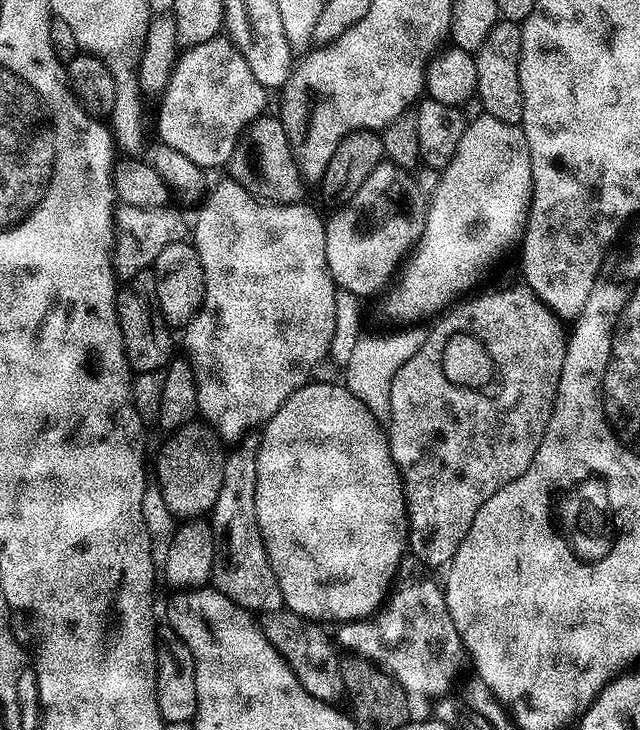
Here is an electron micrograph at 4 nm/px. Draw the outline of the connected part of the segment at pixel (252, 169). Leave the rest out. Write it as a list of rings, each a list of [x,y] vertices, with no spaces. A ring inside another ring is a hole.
[[[261,114],[248,125],[240,137],[232,157],[228,159],[226,172],[233,180],[243,186],[251,196],[270,204],[294,204],[301,199],[306,189],[305,181],[300,175],[294,154],[290,150],[290,142],[286,138],[286,130],[282,126],[279,115]]]

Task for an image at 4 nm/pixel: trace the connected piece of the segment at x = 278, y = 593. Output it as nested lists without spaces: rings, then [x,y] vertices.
[[[249,434],[235,445],[236,448],[230,451],[224,458],[224,473],[222,474],[222,490],[218,490],[218,502],[214,502],[210,513],[210,523],[212,526],[212,537],[214,538],[214,566],[212,567],[211,587],[217,588],[222,594],[226,594],[226,598],[230,598],[230,602],[234,602],[238,606],[242,606],[247,612],[253,614],[263,614],[265,612],[278,612],[284,608],[284,599],[282,598],[282,590],[278,590],[278,578],[274,574],[274,570],[270,566],[270,558],[266,554],[266,546],[262,542],[262,534],[258,530],[258,514],[254,510],[254,490],[258,486],[258,462],[256,455],[258,454],[258,446],[260,445],[259,435]]]

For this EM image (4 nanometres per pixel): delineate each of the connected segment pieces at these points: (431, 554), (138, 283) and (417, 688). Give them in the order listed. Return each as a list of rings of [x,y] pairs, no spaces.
[[[527,286],[519,287],[504,288],[501,292],[488,292],[477,300],[465,299],[451,310],[445,311],[435,321],[437,324],[432,329],[427,329],[418,354],[407,360],[398,370],[398,374],[394,374],[394,382],[390,382],[390,418],[386,422],[386,435],[392,457],[400,471],[400,481],[404,483],[404,501],[408,507],[408,548],[411,555],[413,552],[422,563],[429,564],[432,568],[443,569],[452,561],[458,546],[462,546],[462,538],[466,538],[466,530],[470,530],[470,522],[474,522],[474,514],[482,510],[482,502],[494,498],[494,494],[498,494],[502,486],[526,474],[530,462],[534,462],[534,454],[538,454],[538,446],[550,422],[568,349],[566,328],[560,325],[563,324],[561,317],[556,316],[538,294],[529,290]]]
[[[149,270],[134,274],[134,278],[127,281],[116,293],[116,313],[124,339],[124,353],[128,359],[128,367],[133,373],[137,372],[159,372],[173,359],[172,335],[173,329],[164,320],[162,310],[158,306],[158,290],[156,289],[156,273]]]
[[[416,580],[398,588],[371,618],[341,623],[334,632],[335,643],[341,649],[356,647],[369,661],[382,665],[413,697],[423,692],[441,697],[456,676],[460,656],[462,660],[460,635],[454,630],[444,589],[432,580]]]

